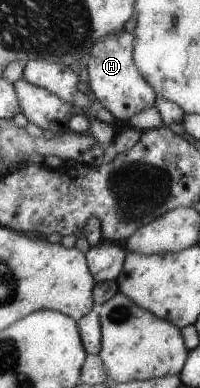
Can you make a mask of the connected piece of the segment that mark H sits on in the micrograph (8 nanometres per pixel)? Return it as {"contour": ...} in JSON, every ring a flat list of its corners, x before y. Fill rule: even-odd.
{"contour":[[120,31,103,36,94,45,86,60,90,78,90,89,96,94,101,105,123,125,134,114,156,106,158,94,147,78,140,72,135,61,135,36]]}

